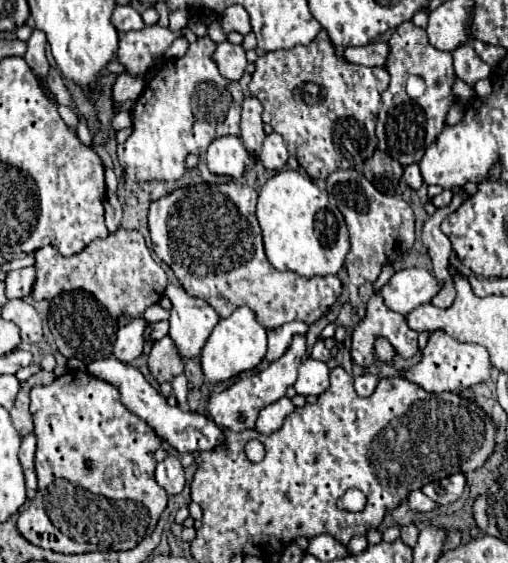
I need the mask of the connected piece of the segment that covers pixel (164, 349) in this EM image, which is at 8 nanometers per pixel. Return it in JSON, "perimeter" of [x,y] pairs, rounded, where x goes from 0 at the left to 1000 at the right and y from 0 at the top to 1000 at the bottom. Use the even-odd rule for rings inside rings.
{"perimeter":[[[329,595],[313,606],[305,606],[305,613],[297,616],[297,627],[293,627],[293,659],[313,684],[356,666],[360,652],[364,652],[364,645],[352,634],[341,606]]]}

